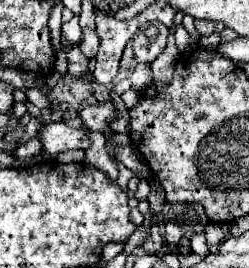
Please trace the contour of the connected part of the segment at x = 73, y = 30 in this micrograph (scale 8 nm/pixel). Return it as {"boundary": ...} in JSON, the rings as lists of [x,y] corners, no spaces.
{"boundary":[[[74,16],[72,20],[62,24],[62,44],[74,44],[78,42],[82,36],[80,32],[80,24],[78,24],[78,16]]]}

